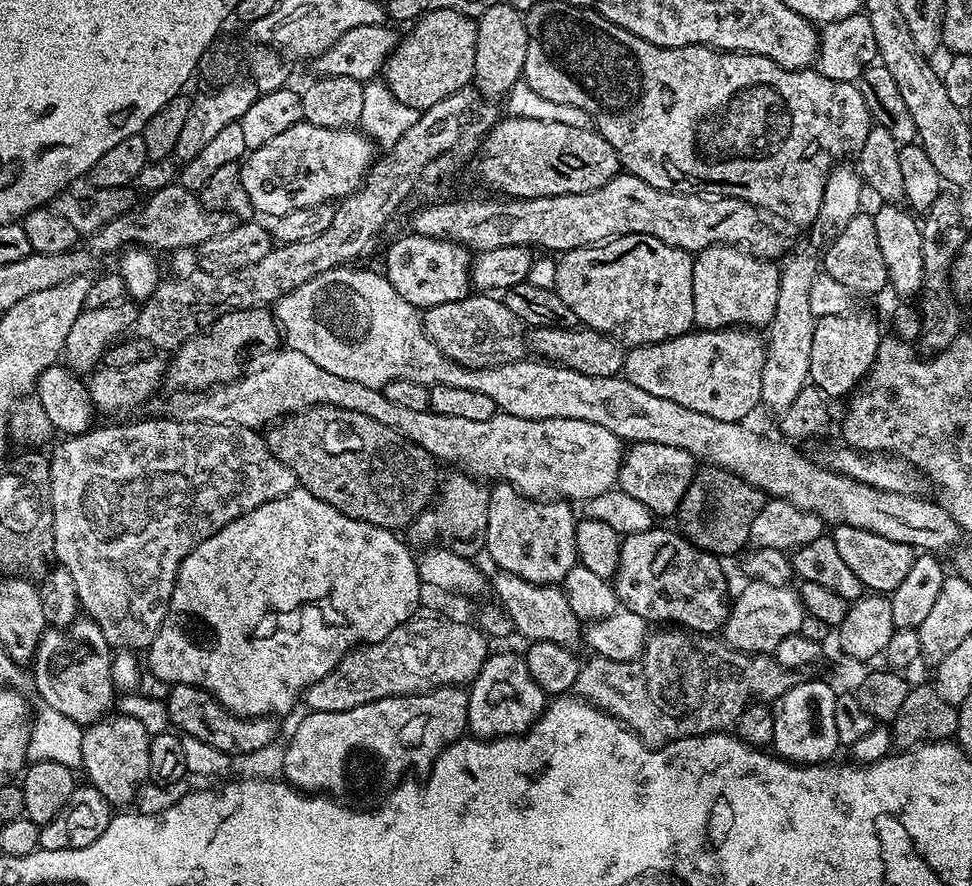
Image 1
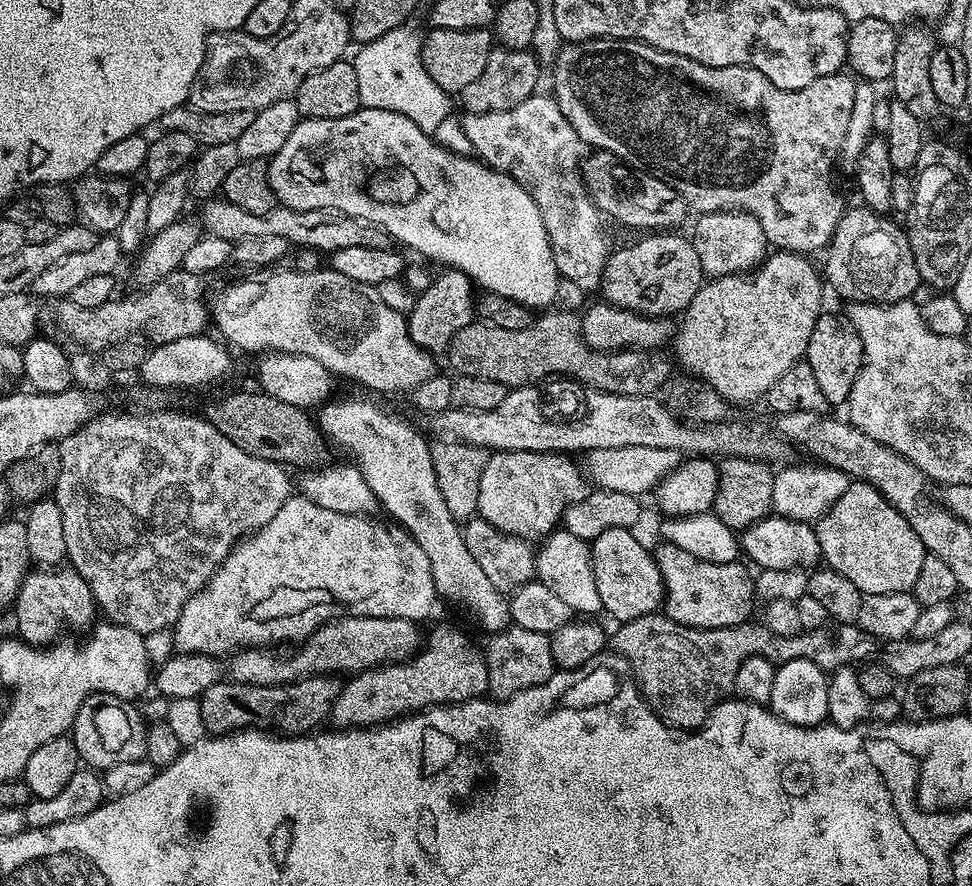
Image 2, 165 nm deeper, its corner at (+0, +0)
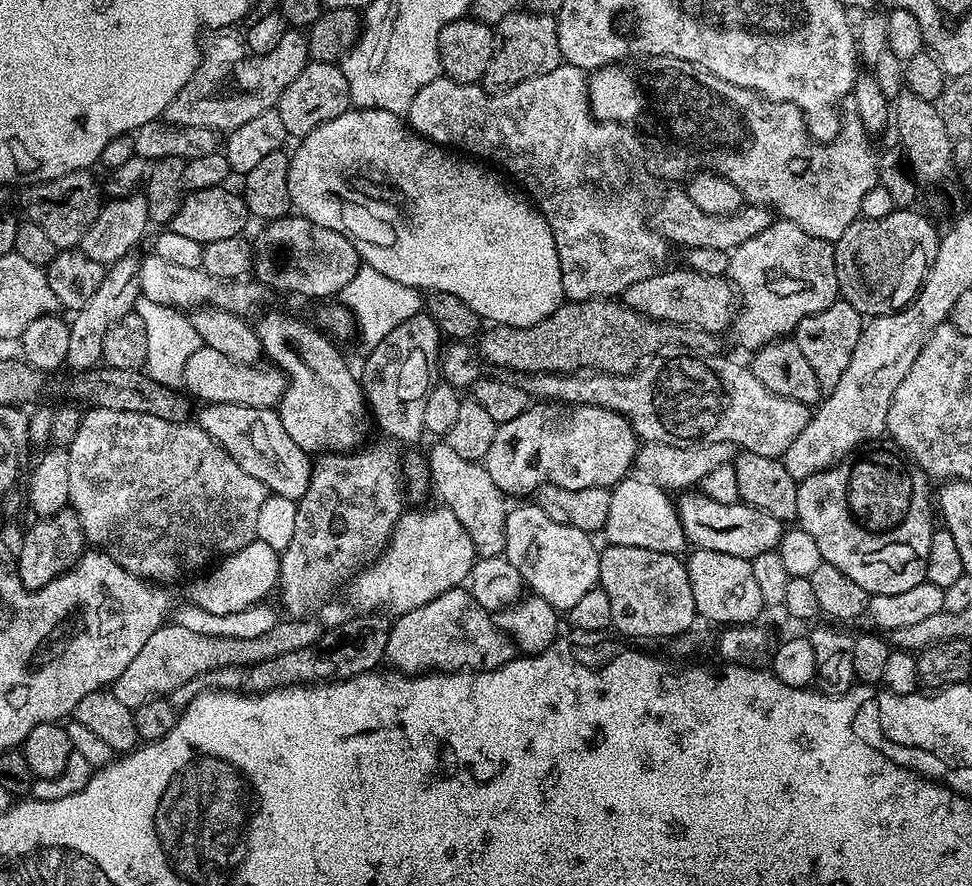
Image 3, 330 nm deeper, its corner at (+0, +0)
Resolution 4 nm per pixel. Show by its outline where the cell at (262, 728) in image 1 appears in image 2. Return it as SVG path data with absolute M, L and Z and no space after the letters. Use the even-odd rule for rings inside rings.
M317 674L303 676L289 684L275 684L274 686L258 686L257 684L239 684L231 678L221 678L198 697L202 720L205 730L213 736L228 736L231 732L245 730L275 730L281 736L306 736L313 730L319 729L323 720L327 721L332 715L332 707L338 698L342 687L342 680L336 674Z

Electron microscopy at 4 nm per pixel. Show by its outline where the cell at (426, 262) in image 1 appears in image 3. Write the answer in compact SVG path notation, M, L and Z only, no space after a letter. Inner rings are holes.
M299 214L269 220L252 240L252 270L260 284L276 292L293 292L296 296L335 297L358 274L362 261L358 250L338 230L318 226Z

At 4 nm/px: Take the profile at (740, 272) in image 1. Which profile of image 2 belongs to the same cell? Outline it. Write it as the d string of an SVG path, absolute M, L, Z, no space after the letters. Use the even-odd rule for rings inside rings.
M706 212L695 217L696 225L690 231L694 250L702 262L705 277L738 276L747 274L764 263L770 245L758 218L748 212Z

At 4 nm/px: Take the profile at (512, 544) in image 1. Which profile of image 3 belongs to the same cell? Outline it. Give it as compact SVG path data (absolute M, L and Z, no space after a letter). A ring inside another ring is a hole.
M595 404L569 407L565 416L559 416L555 410L557 411L552 406L530 406L525 412L518 414L518 418L497 427L494 442L490 442L490 450L486 450L482 463L490 474L490 482L494 482L494 486L498 486L505 497L528 498L547 484L562 486L566 490L611 489L631 473L628 471L633 471L638 437L626 417L614 410L597 408Z

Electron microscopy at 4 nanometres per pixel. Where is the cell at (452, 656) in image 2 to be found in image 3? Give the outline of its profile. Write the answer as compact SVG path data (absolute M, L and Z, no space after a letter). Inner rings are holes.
M461 586L446 590L446 594L438 594L434 602L426 602L426 606L418 606L418 610L399 613L391 621L392 629L386 642L384 660L395 671L405 674L427 674L429 672L489 672L498 670L506 662L515 660L518 649L511 636L505 636L498 626L494 626L492 613L487 612L468 593L467 587Z

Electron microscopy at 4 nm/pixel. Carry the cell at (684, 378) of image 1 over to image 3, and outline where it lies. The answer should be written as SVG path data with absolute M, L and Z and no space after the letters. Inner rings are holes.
M783 218L766 226L762 234L746 238L742 246L728 252L726 276L738 297L738 311L732 321L731 331L736 332L741 346L748 348L747 350L762 348L772 340L779 340L795 333L802 318L818 314L818 310L826 310L826 306L830 306L840 296L835 247L829 241L806 234L806 230Z

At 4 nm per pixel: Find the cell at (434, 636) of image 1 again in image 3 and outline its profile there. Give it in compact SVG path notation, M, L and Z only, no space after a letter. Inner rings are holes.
M284 618L277 622L266 634L258 638L226 638L225 636L206 636L194 634L194 630L186 630L186 626L178 626L174 622L165 622L138 650L131 660L130 666L118 674L118 678L110 685L110 690L122 706L134 709L142 706L147 700L164 698L176 687L190 682L200 673L214 671L228 665L251 666L278 658L278 654L290 654L290 650L300 650L302 646L310 646L320 637L322 625L316 618L294 620Z

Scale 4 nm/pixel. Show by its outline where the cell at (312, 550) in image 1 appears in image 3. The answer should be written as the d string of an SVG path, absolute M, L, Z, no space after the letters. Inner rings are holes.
M436 507L429 512L406 510L400 515L396 528L392 531L392 539L388 541L383 552L371 564L361 568L347 585L346 593L348 592L356 610L364 614L377 610L383 610L388 614L418 610L418 606L434 602L438 594L446 594L446 590L461 587L467 581L478 559L474 542L470 542L470 534L462 530L462 522L454 518L449 508Z

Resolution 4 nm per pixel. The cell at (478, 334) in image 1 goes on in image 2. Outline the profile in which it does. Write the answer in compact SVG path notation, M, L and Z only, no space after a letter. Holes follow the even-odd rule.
M548 310L541 318L533 319L532 323L518 330L502 330L493 324L473 322L467 324L447 346L446 357L461 376L474 378L490 378L494 382L502 382L509 390L521 388L527 384L539 384L549 378L567 378L587 384L589 388L597 388L603 392L626 394L627 396L651 396L659 393L659 388L668 380L674 364L660 350L641 350L625 348L622 352L596 352L584 340L580 332L580 316L572 312L556 312Z

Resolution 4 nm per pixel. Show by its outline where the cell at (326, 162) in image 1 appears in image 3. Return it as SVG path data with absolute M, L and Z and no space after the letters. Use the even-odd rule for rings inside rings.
M356 108L343 112L338 118L330 118L330 122L315 128L309 136L303 137L297 144L300 145L297 146L296 153L293 151L290 156L290 178L288 179L293 209L310 222L318 226L326 226L330 230L338 230L338 234L350 238L350 242L358 250L361 261L367 267L378 270L378 274L386 274L386 278L394 278L394 282L402 282L402 286L428 292L454 294L462 298L462 302L466 302L470 310L479 314L481 321L491 322L493 325L505 324L515 328L534 326L542 322L542 318L554 314L554 310L558 310L561 304L565 303L562 270L558 262L558 250L554 246L554 234L540 209L527 195L517 191L499 171L432 143L431 140L413 130L397 113L377 108Z

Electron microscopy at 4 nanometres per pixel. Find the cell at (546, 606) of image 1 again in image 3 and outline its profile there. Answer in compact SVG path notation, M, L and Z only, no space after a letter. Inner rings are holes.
M436 442L429 452L426 452L431 491L449 508L462 522L462 530L470 534L470 542L474 542L477 557L499 556L506 546L506 518L510 511L509 501L502 490L490 482L490 474L483 463L462 458L455 453L446 442Z

